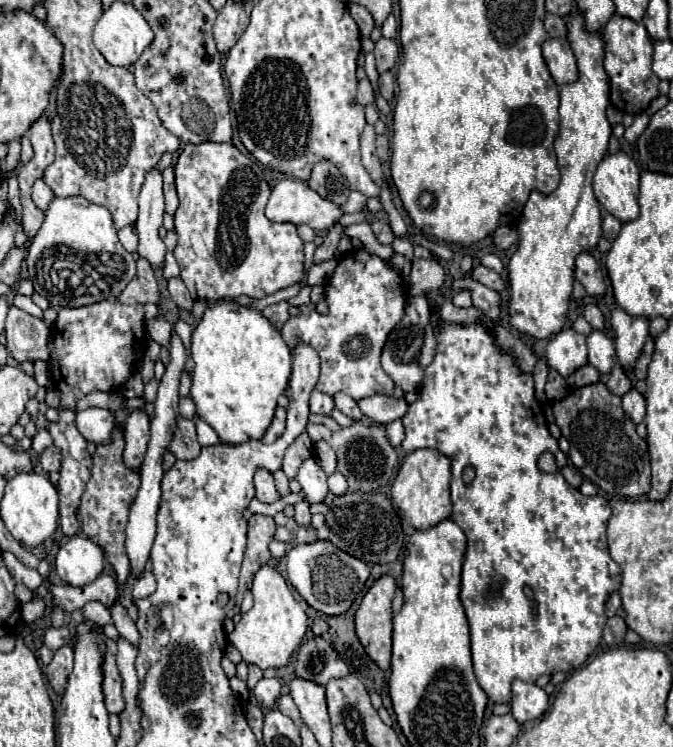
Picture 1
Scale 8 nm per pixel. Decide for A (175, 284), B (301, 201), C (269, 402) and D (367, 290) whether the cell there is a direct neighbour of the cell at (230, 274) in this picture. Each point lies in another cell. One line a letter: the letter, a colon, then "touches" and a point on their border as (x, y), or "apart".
A: touches (187, 288)
B: touches (275, 221)
C: touches (225, 298)
D: apart

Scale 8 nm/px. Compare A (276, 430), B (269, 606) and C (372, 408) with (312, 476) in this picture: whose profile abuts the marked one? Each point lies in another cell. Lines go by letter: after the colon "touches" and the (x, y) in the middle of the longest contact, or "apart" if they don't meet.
A: apart
B: apart
C: apart

